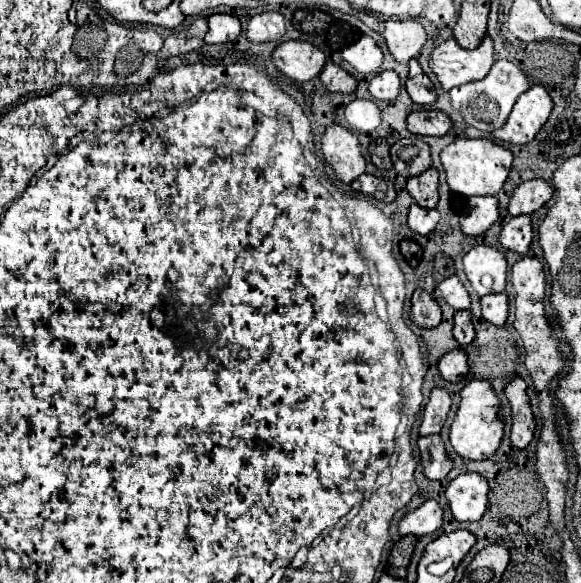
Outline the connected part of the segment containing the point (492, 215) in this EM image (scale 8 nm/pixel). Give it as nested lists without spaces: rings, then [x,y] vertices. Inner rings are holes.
[[[475,196],[469,198],[469,212],[461,218],[461,230],[467,236],[479,236],[491,228],[499,218],[497,196]]]

